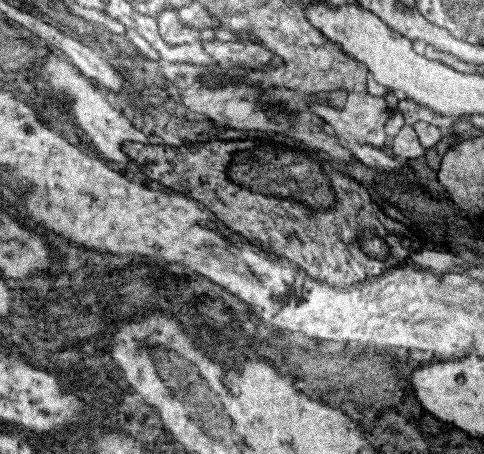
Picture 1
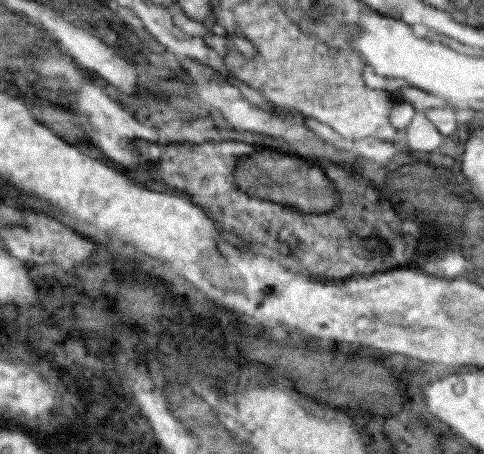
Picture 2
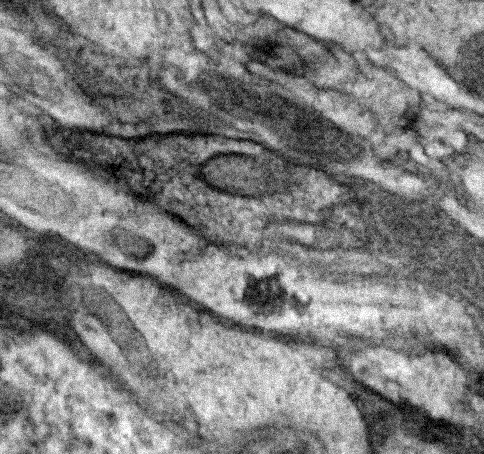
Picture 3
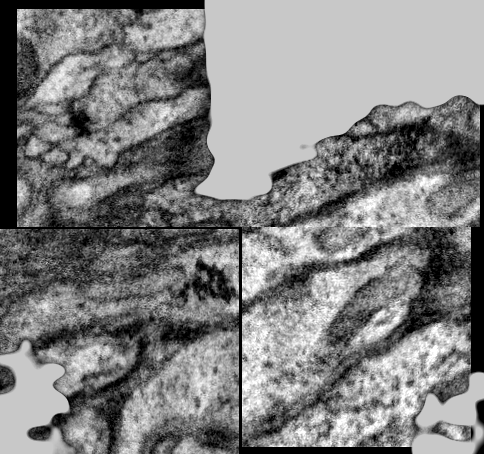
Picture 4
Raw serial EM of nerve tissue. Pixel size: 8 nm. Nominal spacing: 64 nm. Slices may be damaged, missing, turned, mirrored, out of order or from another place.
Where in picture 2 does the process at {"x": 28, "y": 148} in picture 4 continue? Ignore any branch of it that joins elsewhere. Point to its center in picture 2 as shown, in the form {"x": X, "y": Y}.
{"x": 443, "y": 119}

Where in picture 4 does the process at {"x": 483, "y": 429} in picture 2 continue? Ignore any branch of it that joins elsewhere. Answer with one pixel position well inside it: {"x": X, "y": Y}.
{"x": 71, "y": 366}

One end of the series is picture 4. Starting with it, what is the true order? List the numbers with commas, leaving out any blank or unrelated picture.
4, 3, 1, 2

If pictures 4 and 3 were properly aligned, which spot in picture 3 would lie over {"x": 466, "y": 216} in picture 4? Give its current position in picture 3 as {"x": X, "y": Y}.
{"x": 18, "y": 209}

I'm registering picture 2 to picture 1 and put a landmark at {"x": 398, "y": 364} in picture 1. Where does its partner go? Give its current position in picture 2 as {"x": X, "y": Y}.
{"x": 396, "y": 370}

